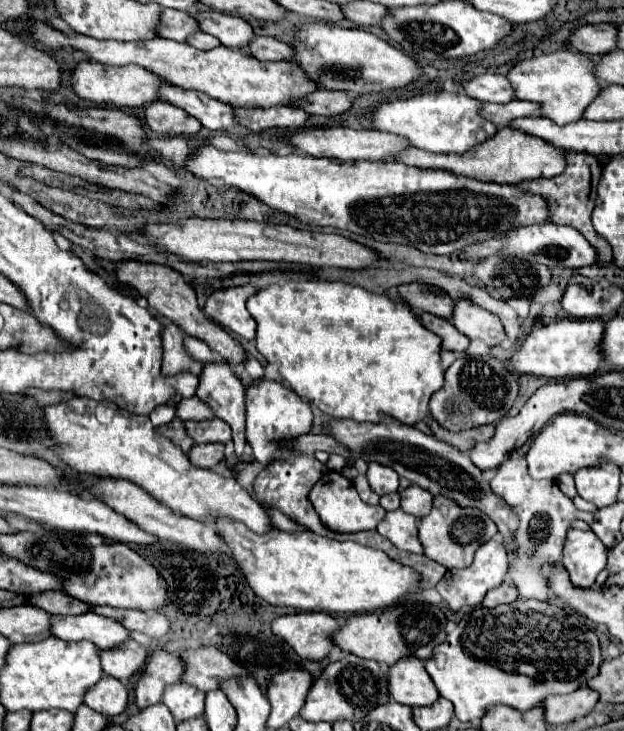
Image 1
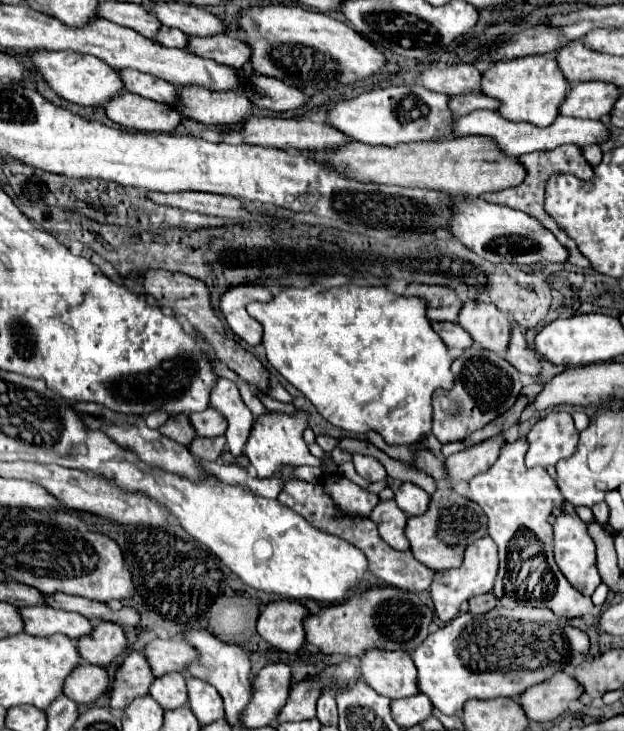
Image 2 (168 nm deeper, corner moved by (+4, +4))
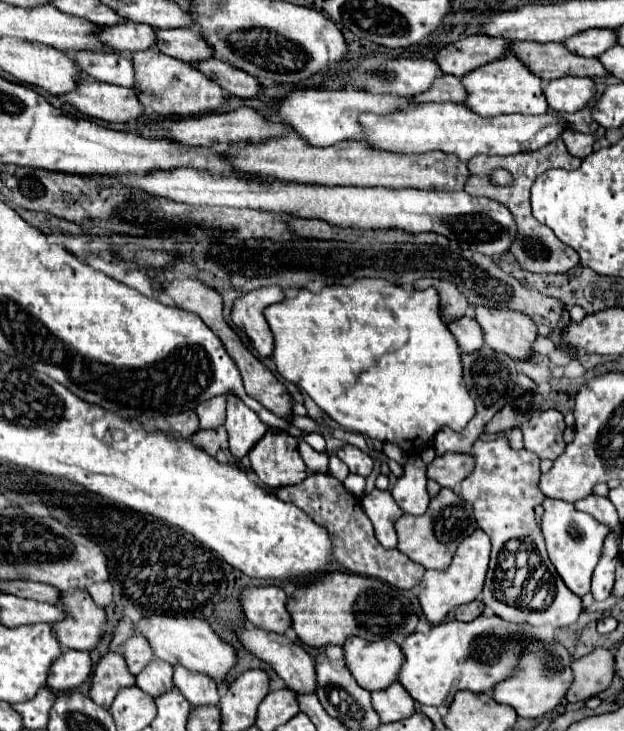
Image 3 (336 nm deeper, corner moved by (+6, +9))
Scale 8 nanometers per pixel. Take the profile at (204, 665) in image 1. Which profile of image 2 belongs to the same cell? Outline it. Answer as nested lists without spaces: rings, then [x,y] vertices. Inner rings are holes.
[[[155,639],[145,647],[145,655],[155,677],[165,673],[185,673],[185,669],[197,661],[197,649],[187,641],[173,641],[173,639]]]

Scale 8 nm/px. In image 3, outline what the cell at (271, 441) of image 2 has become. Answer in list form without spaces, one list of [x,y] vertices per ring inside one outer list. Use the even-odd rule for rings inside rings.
[[[267,432],[249,452],[249,460],[261,484],[271,490],[297,484],[309,476],[299,454],[299,442],[287,432]]]

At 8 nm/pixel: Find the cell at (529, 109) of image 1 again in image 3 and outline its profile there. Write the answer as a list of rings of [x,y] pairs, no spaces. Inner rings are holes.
[[[441,76],[435,84],[415,96],[415,102],[463,102],[467,96],[461,78],[457,76]]]

